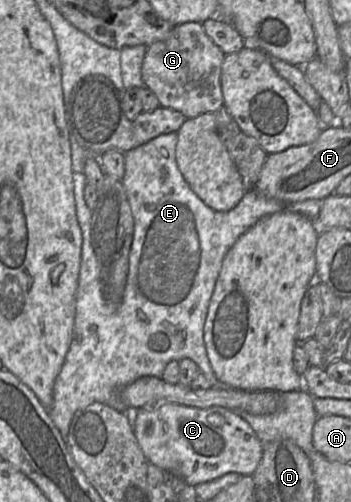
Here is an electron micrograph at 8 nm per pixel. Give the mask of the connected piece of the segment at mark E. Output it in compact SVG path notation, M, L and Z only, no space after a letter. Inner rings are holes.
M177 132L161 134L147 143L124 153L122 183L134 220L133 240L129 253L129 266L122 303L117 310L109 310L102 298L102 285L97 258L91 244L91 217L84 198L87 184L83 173L73 172L76 217L82 232L81 261L75 296L73 336L65 362L53 388L53 403L48 413L62 437L67 438L74 414L99 402L115 410L133 415L122 401L122 390L144 376L162 378L167 364L184 358L193 360L211 385L218 389L233 389L220 382L210 364L205 343L204 324L216 281L227 252L248 229L261 218L283 209L300 213L317 225L323 200L309 199L285 204L269 198L257 189L245 192L242 200L227 212L215 211L207 206L191 189L181 174L175 156Z

